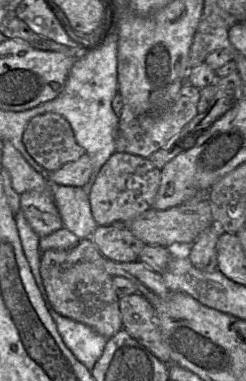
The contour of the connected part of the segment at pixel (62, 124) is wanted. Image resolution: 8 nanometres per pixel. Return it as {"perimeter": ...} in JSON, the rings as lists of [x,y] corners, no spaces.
{"perimeter":[[[53,112],[37,115],[28,122],[23,143],[32,158],[47,172],[86,154],[85,149],[77,144],[69,122]]]}

